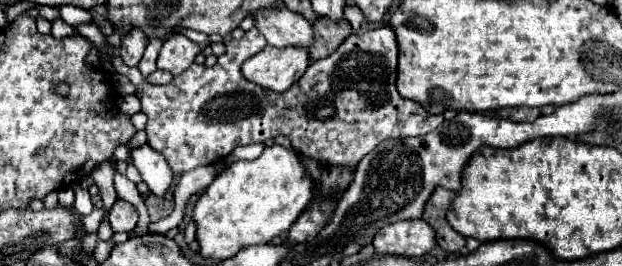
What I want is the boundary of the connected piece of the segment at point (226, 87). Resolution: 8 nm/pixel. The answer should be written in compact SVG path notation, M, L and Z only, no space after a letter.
M252 28L246 32L242 40L226 42L226 54L218 58L216 66L198 66L192 64L180 76L174 76L170 84L158 86L144 80L138 68L126 68L120 56L120 34L106 36L106 44L112 44L112 66L118 74L124 74L136 86L136 96L142 102L142 112L148 116L144 132L148 134L148 146L164 154L172 172L180 176L182 172L194 170L198 166L214 164L226 158L236 146L246 146L254 142L266 142L276 136L286 136L296 152L318 160L322 166L344 166L348 170L356 170L358 162L370 154L382 140L388 138L408 138L408 136L424 136L438 128L444 122L442 114L428 114L418 102L406 100L396 90L396 66L398 66L398 42L392 28L376 28L364 34L352 34L340 48L314 64L308 66L304 76L292 84L288 92L270 92L258 88L248 82L240 74L240 66L250 56L258 54L260 48L266 46L266 38Z

